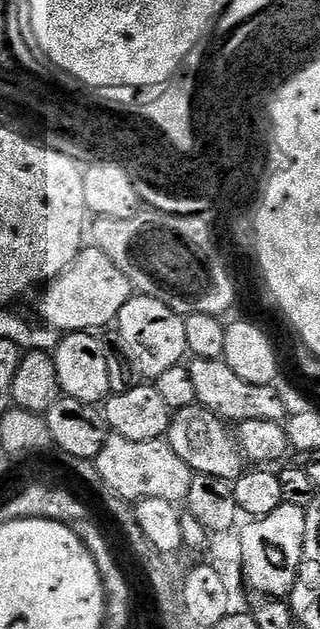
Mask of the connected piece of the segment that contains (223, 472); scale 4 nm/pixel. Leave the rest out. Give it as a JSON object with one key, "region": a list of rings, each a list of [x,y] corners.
{"region":[[[195,404],[177,411],[171,417],[166,441],[197,475],[216,476],[217,479],[235,482],[242,473],[245,473],[246,458],[235,431],[225,419],[206,407]]]}

